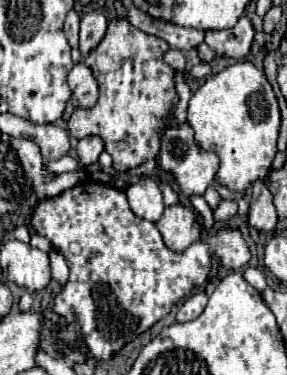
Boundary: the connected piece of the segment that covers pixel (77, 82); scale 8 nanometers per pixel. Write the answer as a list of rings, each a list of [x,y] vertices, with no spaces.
[[[84,62],[76,64],[68,74],[68,86],[72,90],[72,98],[80,108],[92,108],[98,100],[98,84],[92,76],[92,70],[84,66]]]

